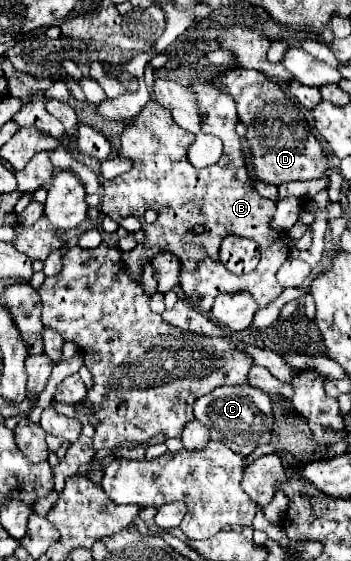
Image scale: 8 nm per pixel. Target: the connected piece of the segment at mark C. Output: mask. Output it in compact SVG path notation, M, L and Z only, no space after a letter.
M250 384L218 386L210 394L200 396L194 402L194 418L210 430L210 440L222 442L234 452L240 452L244 456L252 454L258 446L270 442L272 424L274 424L270 396Z

